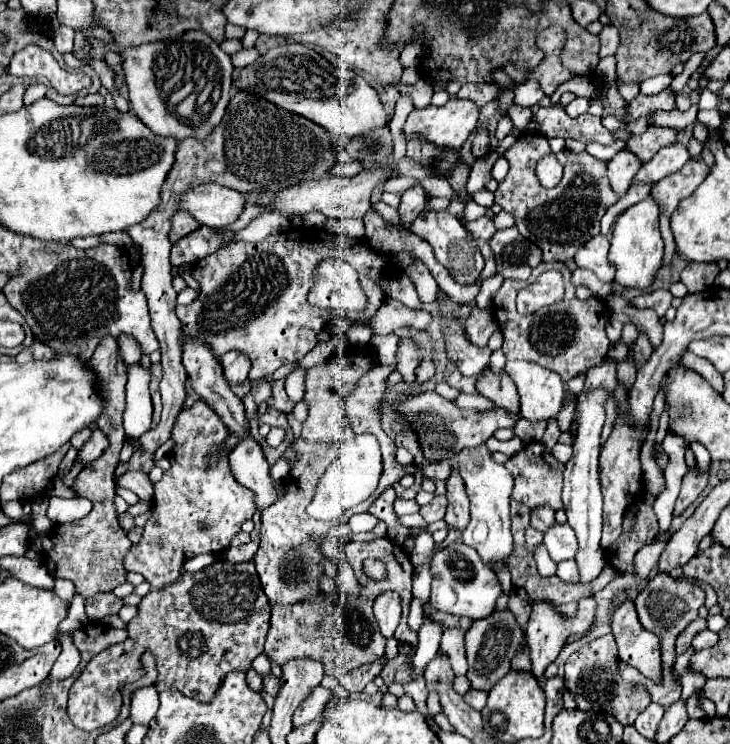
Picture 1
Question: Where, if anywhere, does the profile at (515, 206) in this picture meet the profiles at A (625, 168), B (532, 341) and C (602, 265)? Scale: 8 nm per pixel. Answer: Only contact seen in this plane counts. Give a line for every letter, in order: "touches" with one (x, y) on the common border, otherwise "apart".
A: touches (609, 182)
B: touches (554, 261)
C: touches (584, 244)

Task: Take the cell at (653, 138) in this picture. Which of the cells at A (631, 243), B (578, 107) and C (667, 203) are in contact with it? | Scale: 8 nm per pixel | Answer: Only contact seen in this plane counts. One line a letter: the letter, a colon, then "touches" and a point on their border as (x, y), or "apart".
A: apart
B: apart
C: apart

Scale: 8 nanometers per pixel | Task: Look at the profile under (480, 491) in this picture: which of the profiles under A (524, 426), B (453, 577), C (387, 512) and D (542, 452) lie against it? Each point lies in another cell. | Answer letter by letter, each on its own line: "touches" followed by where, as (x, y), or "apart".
A: apart
B: touches (476, 552)
C: apart
D: touches (512, 478)

